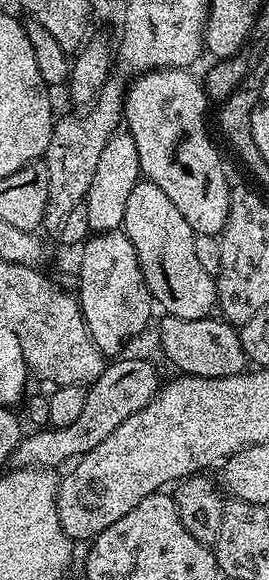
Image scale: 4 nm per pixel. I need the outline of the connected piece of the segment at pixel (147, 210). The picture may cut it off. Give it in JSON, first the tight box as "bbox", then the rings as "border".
{"bbox":[122,179,218,321],"border":[[[145,179],[139,180],[138,185],[132,187],[132,195],[128,198],[128,207],[124,211],[122,229],[136,251],[136,259],[140,263],[140,271],[151,298],[157,304],[159,301],[169,316],[189,321],[211,316],[218,299],[215,278],[198,258],[193,227],[188,219],[184,219],[184,215],[180,215],[172,199],[168,199],[168,195],[160,191],[160,187]]]}

